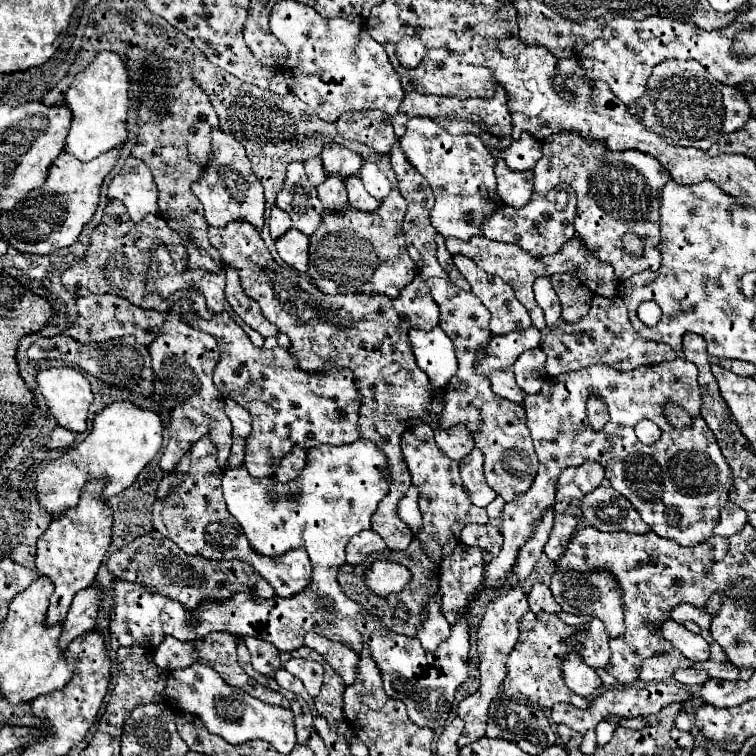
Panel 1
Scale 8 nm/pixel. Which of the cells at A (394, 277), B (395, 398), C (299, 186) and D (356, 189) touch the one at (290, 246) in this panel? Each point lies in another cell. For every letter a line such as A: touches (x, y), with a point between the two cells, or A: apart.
A: touches (308, 255)
B: touches (296, 270)
C: touches (300, 231)
D: apart

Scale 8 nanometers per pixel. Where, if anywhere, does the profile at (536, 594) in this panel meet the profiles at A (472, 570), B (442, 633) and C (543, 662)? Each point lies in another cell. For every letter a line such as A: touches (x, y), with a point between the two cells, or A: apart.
A: apart
B: apart
C: touches (542, 611)

